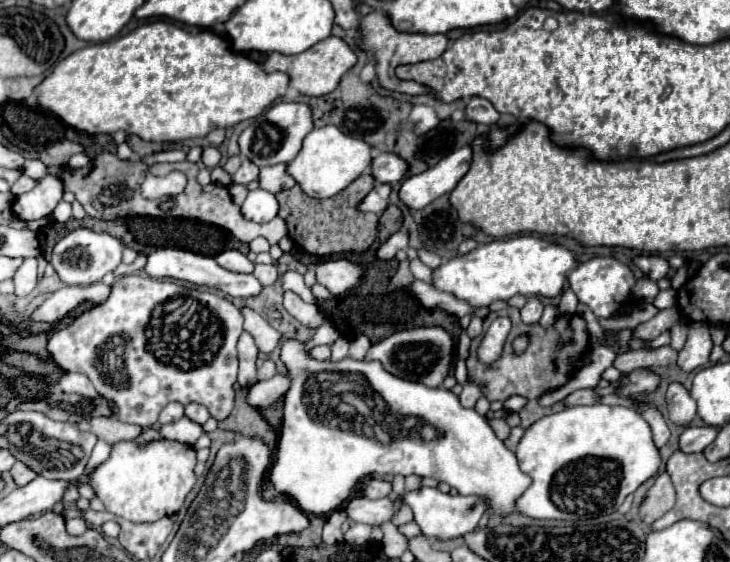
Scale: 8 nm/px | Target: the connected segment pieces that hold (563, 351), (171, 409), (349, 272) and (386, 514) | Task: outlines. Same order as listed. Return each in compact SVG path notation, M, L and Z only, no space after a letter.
M577 314L559 316L555 320L555 324L547 330L541 328L539 324L529 324L529 326L517 324L513 328L521 328L521 330L517 330L517 334L509 334L509 340L511 340L511 336L519 336L525 332L531 334L531 342L529 342L527 352L523 352L519 358L511 356L511 348L509 348L509 340L507 340L499 360L491 362L491 364L483 364L477 358L477 348L479 348L481 338L475 338L471 342L471 354L467 358L467 370L469 370L469 380L475 380L477 384L483 386L483 394L485 394L485 398L489 398L489 402L495 402L495 400L505 402L511 396L527 398L527 404L523 406L523 410L519 410L519 418L521 418L521 426L529 428L539 418L565 408L563 402L559 402L551 408L541 408L537 404L537 398L543 392L551 390L551 380L553 380L553 388L561 388L569 382L569 378L573 376L573 370L575 370L571 364L571 358L581 358L589 350L589 330L587 330L587 322L583 320L583 316L577 316Z
M169 402L161 414L159 414L159 424L169 424L169 422L175 422L183 416L183 404L179 402Z
M329 260L315 266L317 284L325 286L333 296L343 294L359 284L363 270L349 260Z
M353 498L347 506L347 516L353 522L363 522L369 526L381 526L383 522L391 522L393 518L393 500L369 500L369 498Z

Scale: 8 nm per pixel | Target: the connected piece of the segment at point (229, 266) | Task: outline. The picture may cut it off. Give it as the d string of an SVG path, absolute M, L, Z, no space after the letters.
M225 250L217 256L217 264L223 266L229 272L241 272L241 274L251 274L255 270L255 264L249 262L247 256L243 256L239 250Z

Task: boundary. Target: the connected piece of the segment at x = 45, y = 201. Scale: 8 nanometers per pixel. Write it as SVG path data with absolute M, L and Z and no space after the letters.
M45 176L37 182L37 186L13 202L13 212L19 220L37 220L49 216L57 202L63 196L63 184L55 176Z

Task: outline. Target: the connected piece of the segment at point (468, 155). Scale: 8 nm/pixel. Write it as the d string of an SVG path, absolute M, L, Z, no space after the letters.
M471 144L451 152L427 172L403 180L399 198L411 210L421 210L423 206L431 204L435 198L451 192L457 186L457 182L467 174L471 166L471 158L473 158Z

